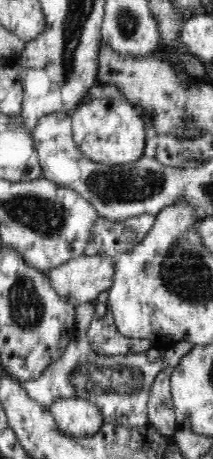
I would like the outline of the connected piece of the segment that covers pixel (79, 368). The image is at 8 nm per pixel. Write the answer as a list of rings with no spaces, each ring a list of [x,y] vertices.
[[[82,303],[77,306],[75,337],[69,342],[63,355],[59,356],[35,379],[22,382],[28,397],[40,406],[48,408],[60,398],[79,396],[90,400],[102,412],[103,423],[119,424],[127,429],[144,429],[150,426],[148,418],[148,397],[155,377],[163,369],[172,370],[180,359],[192,350],[191,342],[177,342],[163,350],[149,348],[145,352],[127,355],[99,355],[88,342],[87,330],[94,314],[94,306]]]

